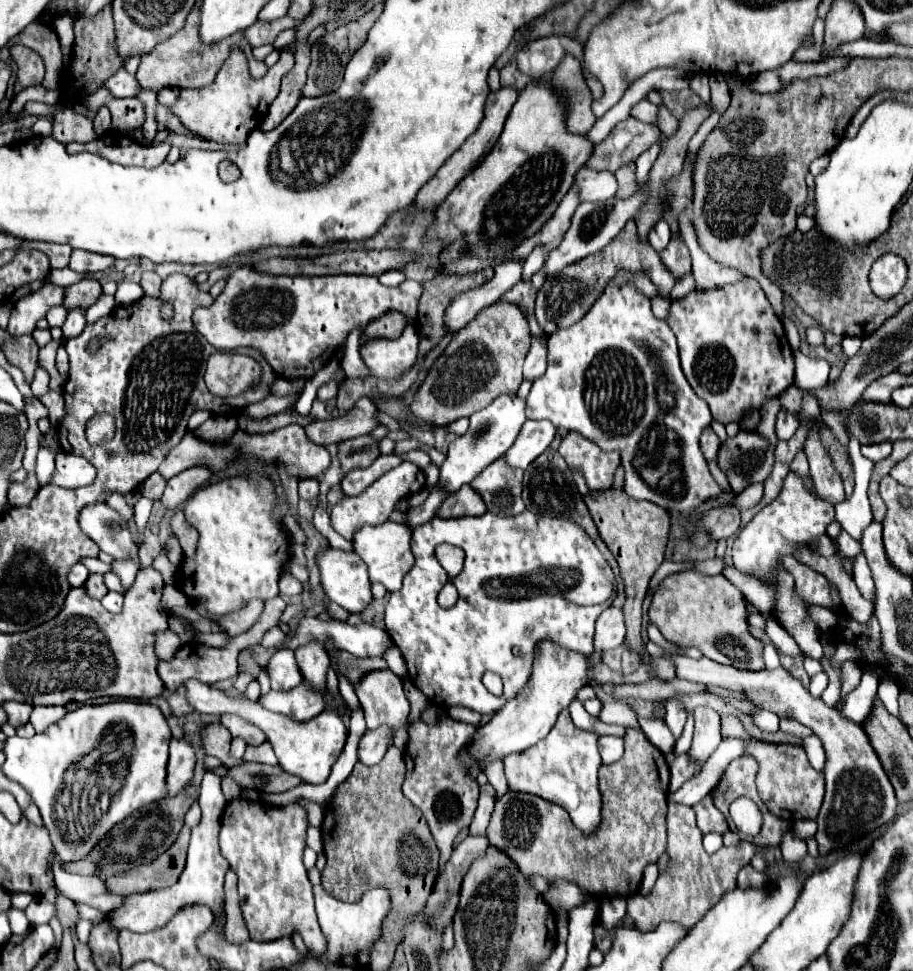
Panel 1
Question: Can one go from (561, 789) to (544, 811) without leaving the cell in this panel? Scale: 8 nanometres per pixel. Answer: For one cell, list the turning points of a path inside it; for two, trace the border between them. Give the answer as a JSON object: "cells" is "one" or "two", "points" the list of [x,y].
{"cells":"two","points":[[511,791],[533,794],[534,796],[540,796],[544,800],[559,804],[562,808],[566,809],[572,822],[580,830]]}

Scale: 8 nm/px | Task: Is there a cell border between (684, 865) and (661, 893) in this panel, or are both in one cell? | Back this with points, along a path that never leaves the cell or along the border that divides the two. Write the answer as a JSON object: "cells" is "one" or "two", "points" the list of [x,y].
{"cells":"one","points":[[682,887]]}

